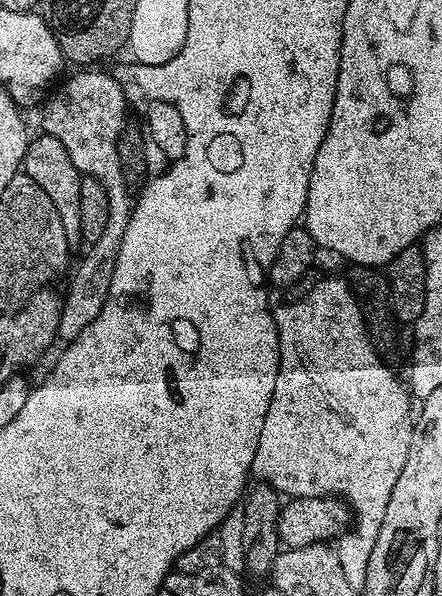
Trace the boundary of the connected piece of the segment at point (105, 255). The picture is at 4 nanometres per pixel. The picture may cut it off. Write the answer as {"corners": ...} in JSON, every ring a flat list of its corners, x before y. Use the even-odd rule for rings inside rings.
{"corners":[[77,71,74,77,66,76,44,98,39,109,40,128,63,143,67,155,71,155,71,163,75,163,82,175,91,176,101,183,107,191,109,204,107,227,103,227,103,235,99,235,99,239,86,248,89,250,78,263,69,281,69,290,63,293,57,335,65,343,75,340,99,315,99,311,103,311,103,303,111,287,111,275,115,271,115,259,119,255,119,243,123,243,123,231,127,231,131,212,131,194,119,167,117,146,127,124,127,102,112,72,93,72,97,71]]}

